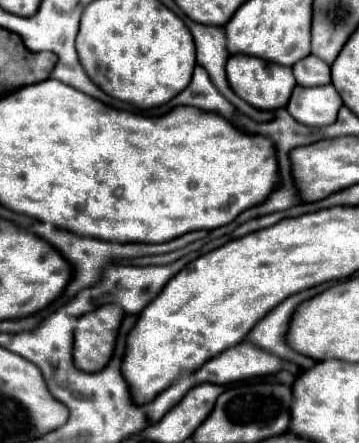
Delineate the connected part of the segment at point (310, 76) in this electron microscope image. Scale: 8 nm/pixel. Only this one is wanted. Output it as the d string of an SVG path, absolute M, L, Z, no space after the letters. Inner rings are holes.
M307 56L299 60L293 66L293 76L299 86L325 86L331 82L329 66L317 56Z

